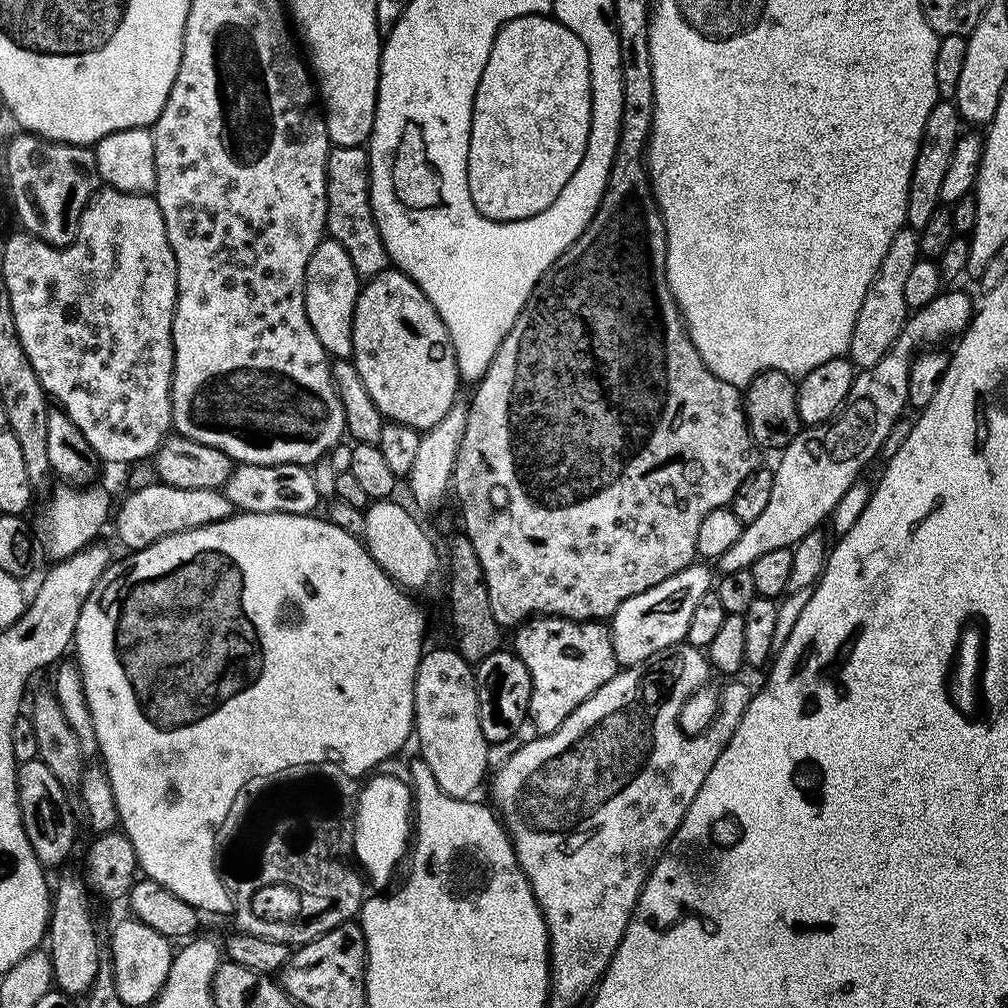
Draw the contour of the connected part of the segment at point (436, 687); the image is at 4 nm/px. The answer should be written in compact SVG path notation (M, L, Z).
M455 647L432 648L420 659L414 682L415 743L420 743L419 759L430 766L434 782L446 794L468 798L489 775L488 739L478 726L478 694L473 665L457 654Z

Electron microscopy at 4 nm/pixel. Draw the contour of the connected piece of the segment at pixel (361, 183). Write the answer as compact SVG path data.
M342 146L341 148L333 147L328 154L326 162L326 198L328 199L328 222L326 232L331 239L338 242L338 246L342 246L342 250L346 250L346 254L350 254L350 262L354 262L354 270L362 278L371 278L376 276L389 267L390 261L388 251L386 250L386 242L382 242L382 234L376 225L374 218L374 210L372 209L372 195L370 194L370 170L368 169L368 149L364 146Z

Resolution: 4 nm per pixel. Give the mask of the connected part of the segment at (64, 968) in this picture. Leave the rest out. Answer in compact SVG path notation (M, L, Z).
M65 867L50 892L50 911L46 933L46 951L52 959L52 979L55 987L65 996L80 998L92 989L94 978L102 963L100 940L88 905L90 889L87 879L79 871Z

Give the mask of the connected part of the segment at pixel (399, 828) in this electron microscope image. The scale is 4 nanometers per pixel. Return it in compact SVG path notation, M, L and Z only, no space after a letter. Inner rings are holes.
M380 771L370 780L370 786L364 786L354 806L354 840L370 870L370 888L377 894L389 891L393 883L390 878L392 868L400 868L407 873L410 866L400 866L400 860L409 855L413 832L414 793L411 779L398 780Z

